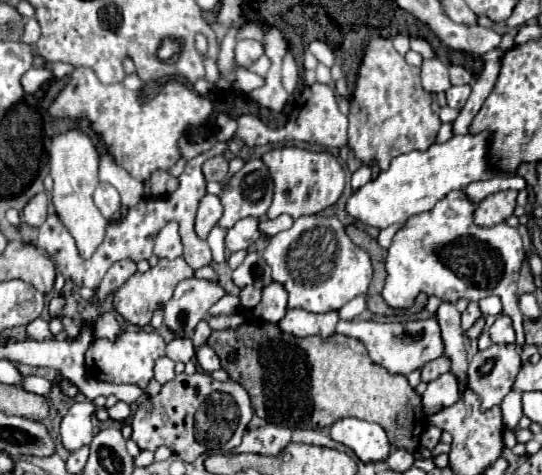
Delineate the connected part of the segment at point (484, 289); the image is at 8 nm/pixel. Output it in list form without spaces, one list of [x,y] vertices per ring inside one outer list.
[[[449,192],[445,200],[439,200],[433,210],[411,216],[393,236],[391,246],[387,248],[387,258],[385,258],[385,286],[383,286],[383,300],[391,308],[411,308],[417,294],[425,292],[427,296],[437,296],[445,302],[457,302],[459,298],[467,300],[479,300],[479,296],[489,296],[495,294],[503,300],[503,310],[505,314],[517,322],[517,346],[523,346],[523,334],[521,334],[521,320],[523,314],[519,312],[517,306],[517,280],[519,280],[519,270],[525,260],[525,248],[523,240],[517,232],[517,228],[511,228],[507,222],[501,222],[491,228],[481,228],[473,224],[473,208],[477,208],[475,202],[471,202],[465,192]]]

